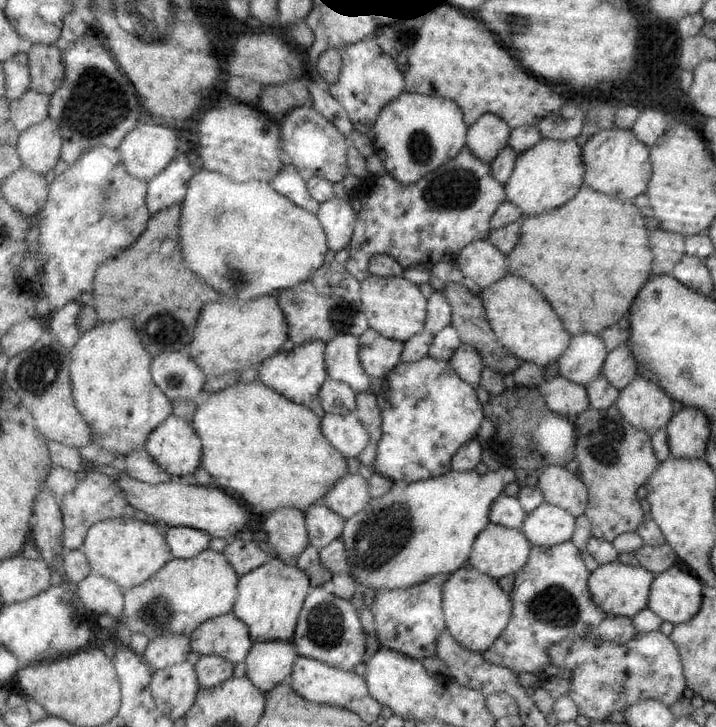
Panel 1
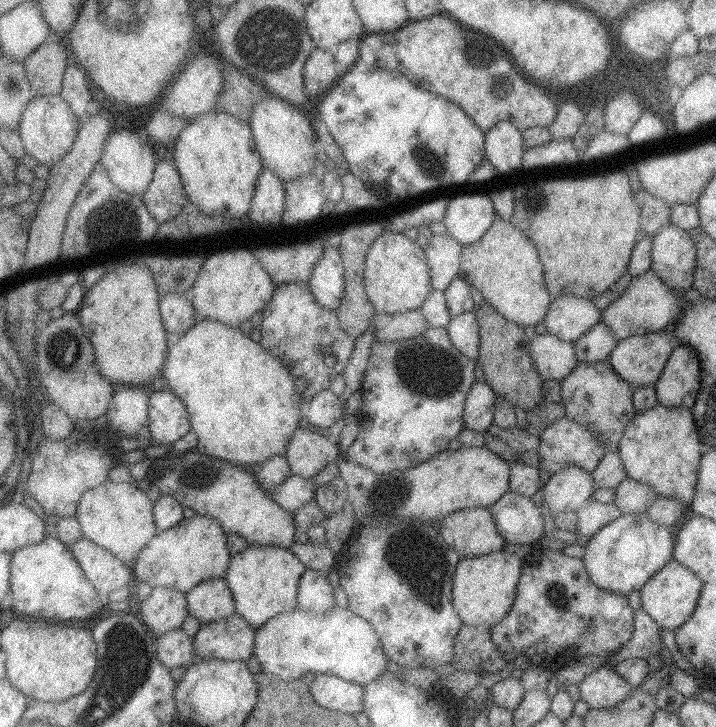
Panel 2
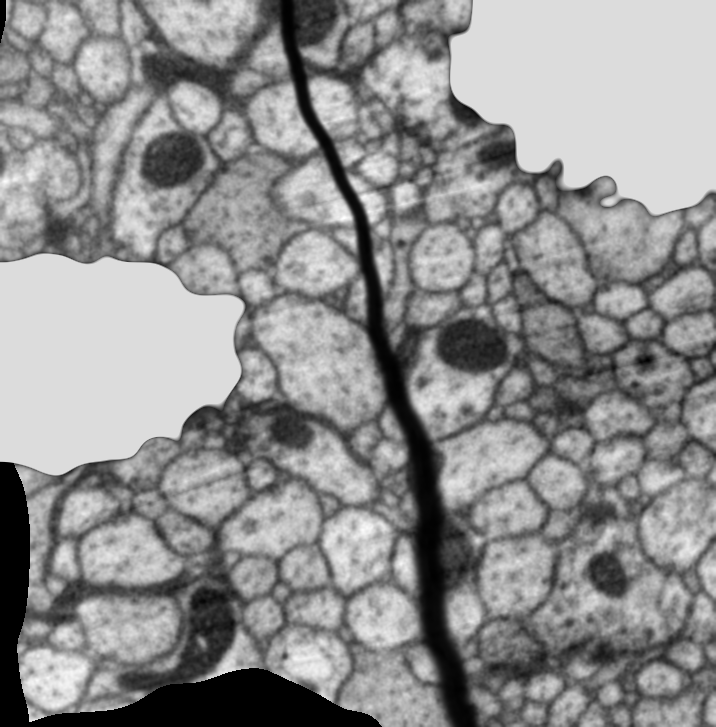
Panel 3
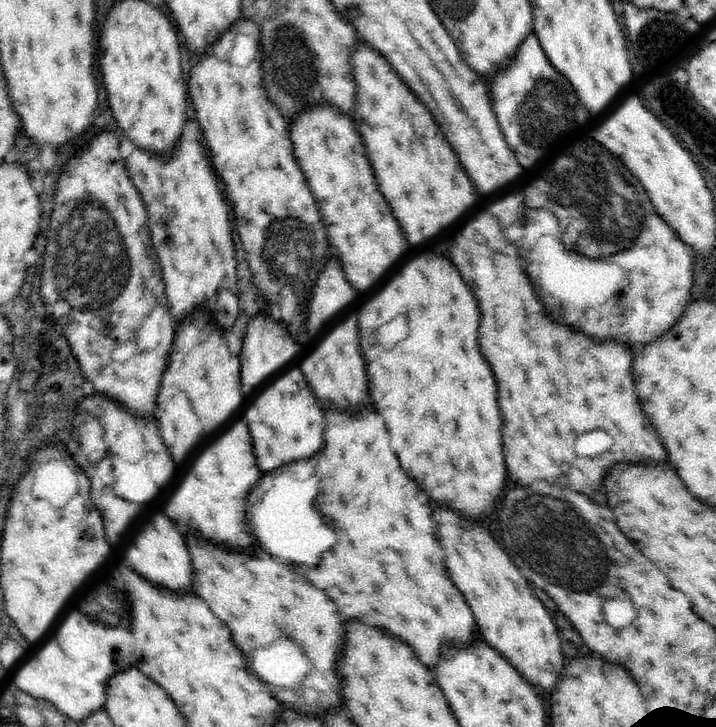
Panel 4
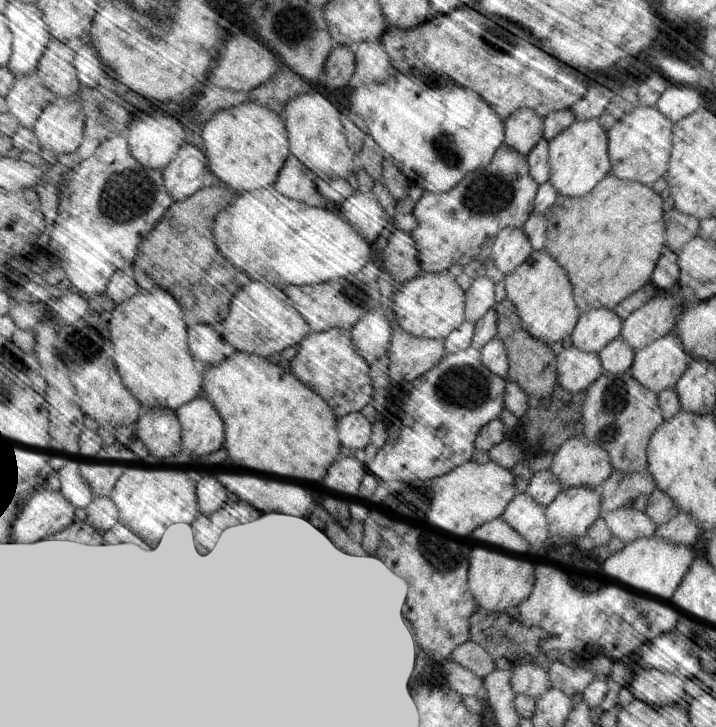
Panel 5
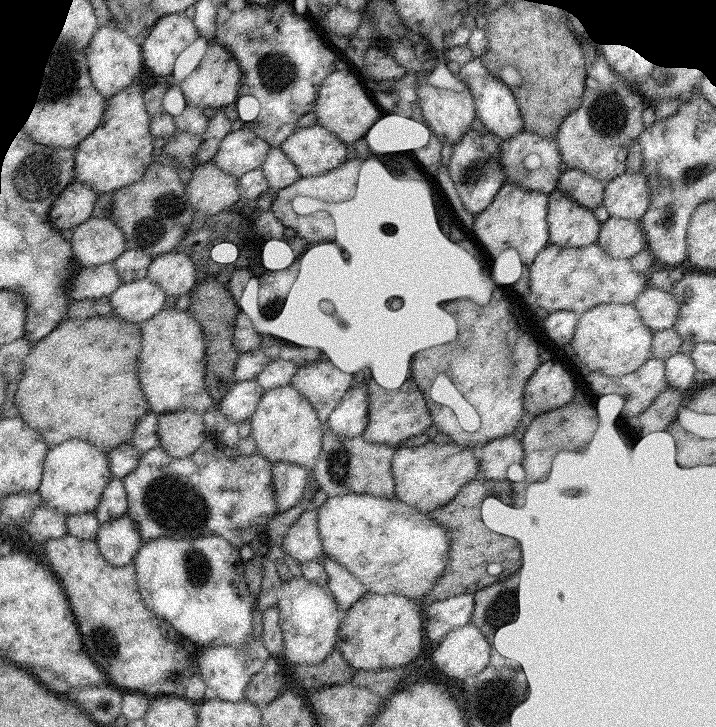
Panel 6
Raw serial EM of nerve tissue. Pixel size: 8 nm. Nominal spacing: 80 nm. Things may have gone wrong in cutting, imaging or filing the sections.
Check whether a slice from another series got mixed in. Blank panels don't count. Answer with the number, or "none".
4

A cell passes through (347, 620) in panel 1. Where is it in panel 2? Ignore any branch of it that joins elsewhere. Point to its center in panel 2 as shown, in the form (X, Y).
(318, 594)

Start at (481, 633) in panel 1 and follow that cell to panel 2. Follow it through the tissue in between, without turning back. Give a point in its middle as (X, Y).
(483, 589)

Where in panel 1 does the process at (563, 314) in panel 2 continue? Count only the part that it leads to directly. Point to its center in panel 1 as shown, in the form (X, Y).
(583, 359)

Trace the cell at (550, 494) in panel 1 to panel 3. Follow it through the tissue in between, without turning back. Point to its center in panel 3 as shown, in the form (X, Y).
(613, 414)

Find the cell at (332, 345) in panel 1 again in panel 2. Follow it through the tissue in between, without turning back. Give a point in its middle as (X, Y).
(327, 284)

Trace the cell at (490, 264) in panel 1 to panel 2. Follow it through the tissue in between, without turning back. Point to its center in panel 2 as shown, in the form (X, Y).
(466, 218)

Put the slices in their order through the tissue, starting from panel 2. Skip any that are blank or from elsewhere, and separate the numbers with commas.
2, 3, 5, 6, 1

